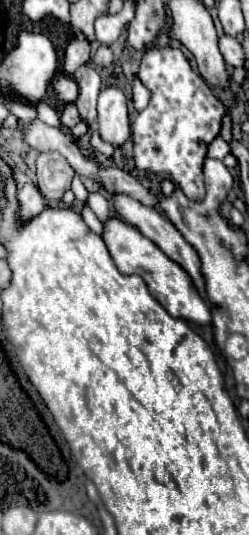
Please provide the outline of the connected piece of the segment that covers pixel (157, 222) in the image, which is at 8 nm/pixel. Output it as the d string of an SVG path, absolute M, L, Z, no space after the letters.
M113 193L113 201L115 201L115 211L117 211L117 215L119 215L125 223L137 227L137 229L139 229L147 239L151 239L169 259L173 259L175 263L179 263L179 265L191 275L191 279L193 279L195 287L199 289L199 293L205 297L205 283L203 283L203 275L201 275L201 269L199 269L199 257L197 257L197 253L193 251L193 247L189 247L189 243L185 243L185 239L183 239L181 233L173 227L173 223L169 223L169 219L165 219L165 217L163 217L159 211L155 211L153 207L147 207L147 205L139 203L137 199L125 195L125 193Z

